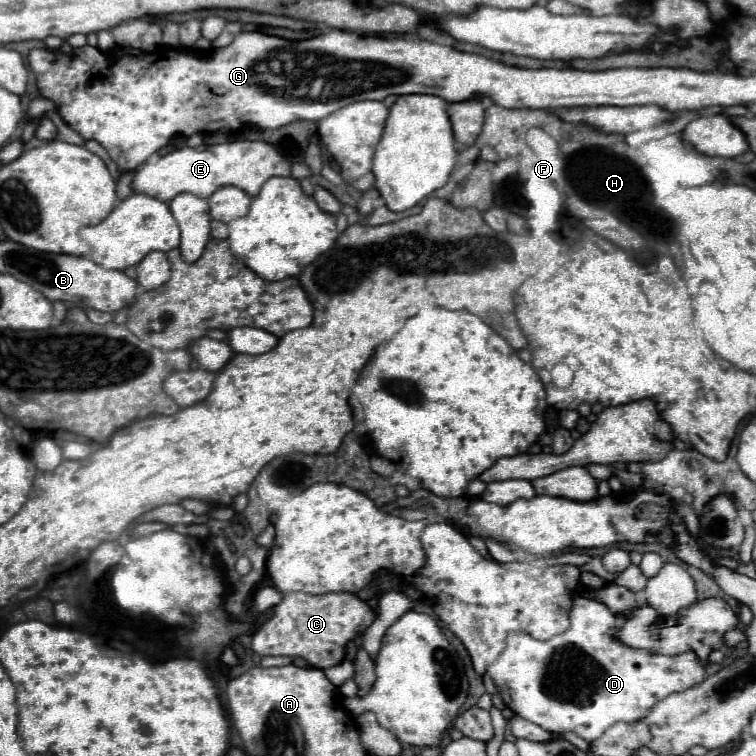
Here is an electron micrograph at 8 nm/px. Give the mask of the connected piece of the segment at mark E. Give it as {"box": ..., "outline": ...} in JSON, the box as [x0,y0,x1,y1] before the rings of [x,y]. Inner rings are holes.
{"box":[132,141,290,203],"outline":[[[230,141],[222,145],[200,145],[200,147],[180,147],[156,161],[142,163],[132,177],[132,191],[146,193],[164,203],[172,201],[180,193],[192,193],[202,199],[210,197],[216,189],[224,185],[234,185],[244,189],[250,197],[258,195],[266,179],[276,175],[290,175],[290,163],[274,149],[274,145],[264,141]]]}

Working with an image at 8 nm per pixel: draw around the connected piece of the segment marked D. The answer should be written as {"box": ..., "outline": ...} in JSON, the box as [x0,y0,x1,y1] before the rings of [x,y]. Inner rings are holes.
{"box":[488,595,706,745],"outline":[[[572,595],[568,617],[570,627],[548,641],[532,639],[526,629],[510,631],[506,649],[488,667],[506,707],[550,733],[576,733],[592,745],[614,723],[638,723],[654,703],[706,677],[694,651],[664,655],[624,645],[616,633],[630,615],[614,613],[594,597]]]}

